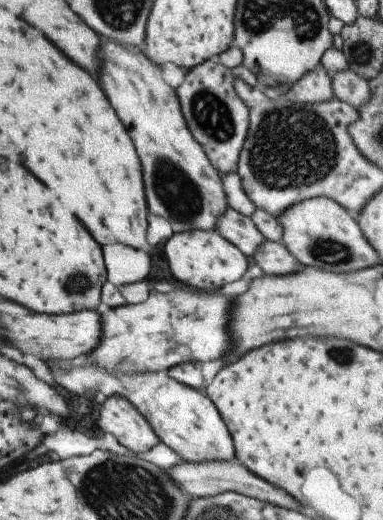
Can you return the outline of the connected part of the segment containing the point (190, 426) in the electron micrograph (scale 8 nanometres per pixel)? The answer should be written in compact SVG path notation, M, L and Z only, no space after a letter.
M76 357L72 369L66 373L58 373L54 369L54 361L50 361L50 373L58 385L76 395L88 397L90 401L88 392L100 392L105 399L111 395L124 397L144 416L160 443L169 447L184 462L199 464L216 460L236 460L230 433L226 431L224 423L220 423L220 415L212 401L208 401L208 397L200 395L196 389L184 387L184 384L170 379L165 371L141 374L114 373L92 364L84 365L84 359Z

